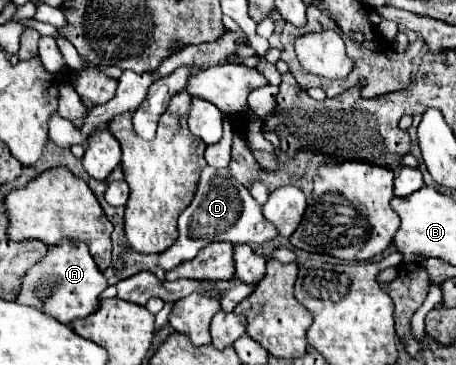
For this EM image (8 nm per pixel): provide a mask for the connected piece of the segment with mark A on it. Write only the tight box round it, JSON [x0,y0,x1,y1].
[17,241,107,325]

